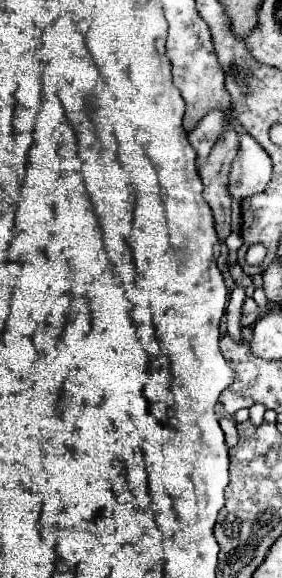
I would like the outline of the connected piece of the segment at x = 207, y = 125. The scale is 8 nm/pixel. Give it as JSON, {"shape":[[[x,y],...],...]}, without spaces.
{"shape":[[[212,110],[212,114],[208,114],[190,134],[190,144],[196,150],[196,154],[200,158],[206,158],[212,150],[212,146],[216,144],[216,138],[220,136],[224,128],[224,114],[220,114],[220,110]]]}

